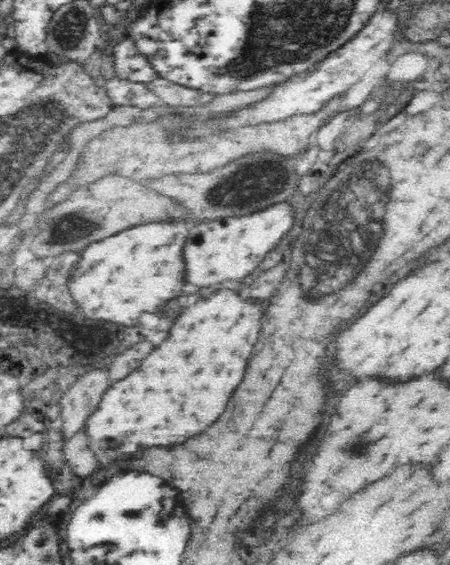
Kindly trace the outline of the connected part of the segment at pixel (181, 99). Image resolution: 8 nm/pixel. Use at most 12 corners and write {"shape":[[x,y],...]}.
{"shape":[[163,76],[148,84],[159,103],[174,107],[200,104],[202,89]]}

